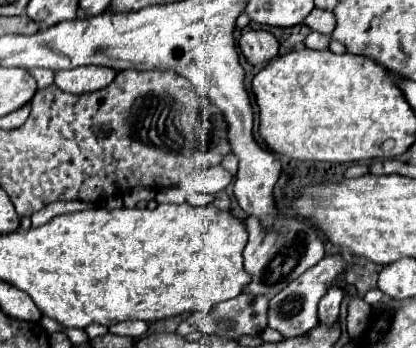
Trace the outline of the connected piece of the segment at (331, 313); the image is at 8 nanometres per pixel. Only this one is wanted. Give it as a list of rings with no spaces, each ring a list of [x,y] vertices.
[[[336,284],[328,286],[326,294],[322,296],[322,300],[320,300],[320,304],[318,304],[318,316],[320,316],[322,322],[332,324],[332,322],[338,318],[338,308],[340,308],[342,296],[344,296],[344,294],[342,294],[342,290],[340,290]]]

